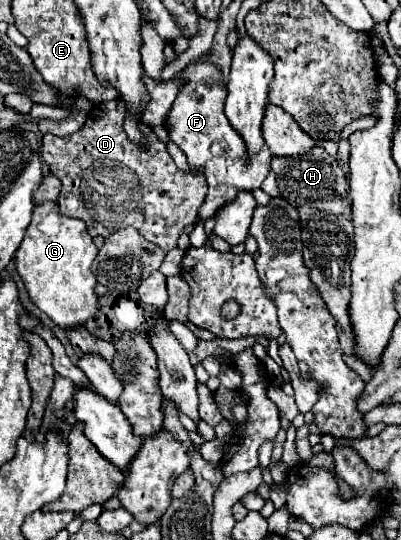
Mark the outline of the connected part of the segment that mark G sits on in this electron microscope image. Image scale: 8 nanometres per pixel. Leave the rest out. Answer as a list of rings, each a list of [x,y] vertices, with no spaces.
[[[56,203],[34,207],[32,223],[16,251],[16,267],[26,283],[30,299],[64,331],[84,325],[100,311],[96,295],[98,281],[92,273],[92,261],[96,255],[98,247],[86,231],[84,221],[60,215]]]

